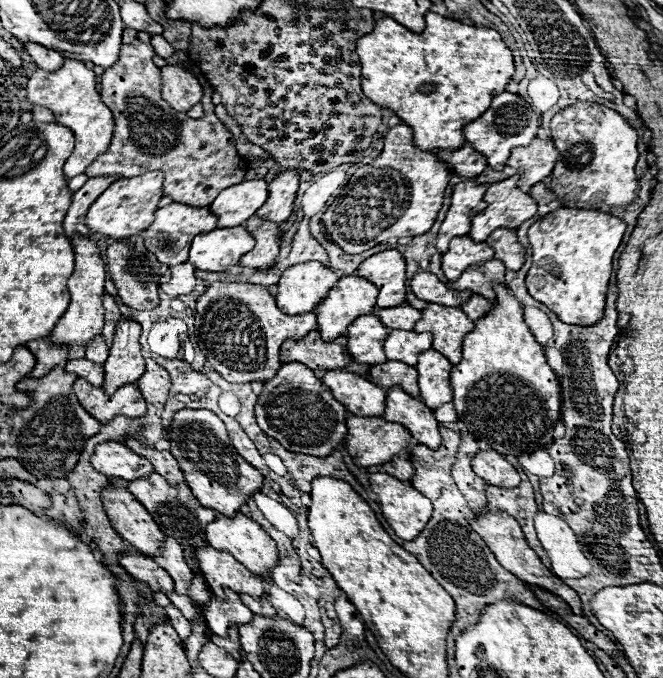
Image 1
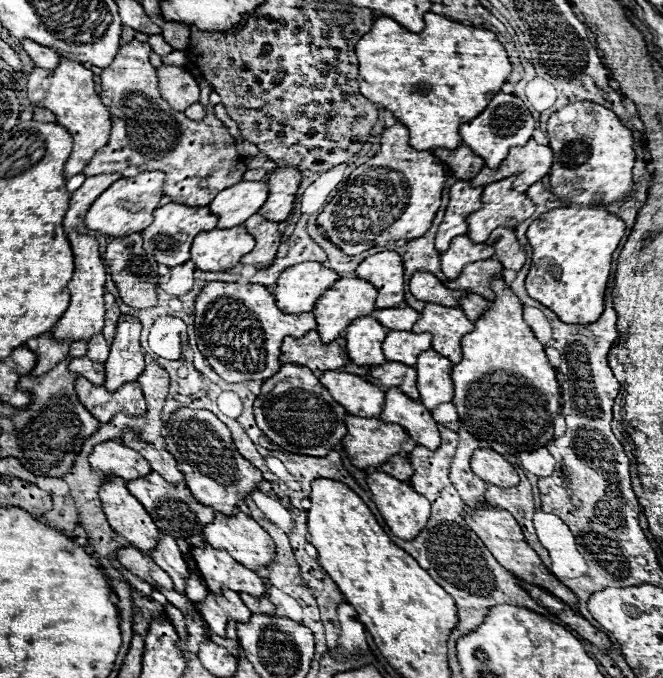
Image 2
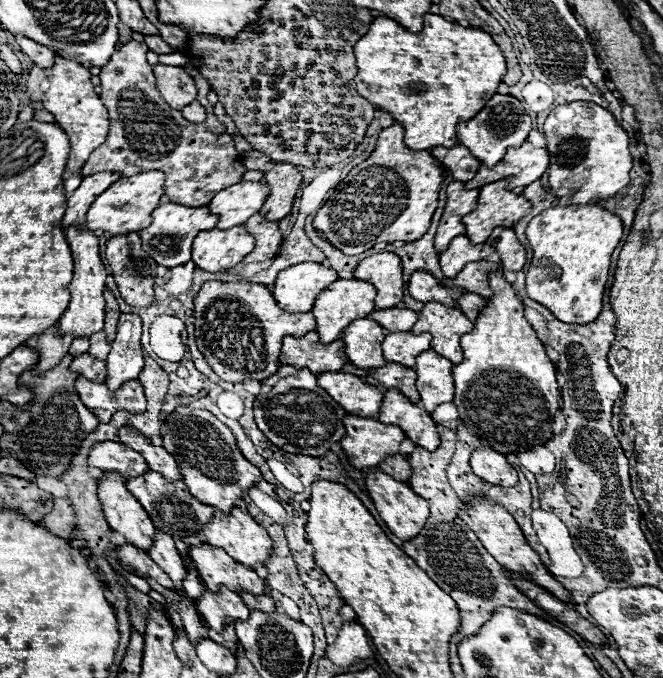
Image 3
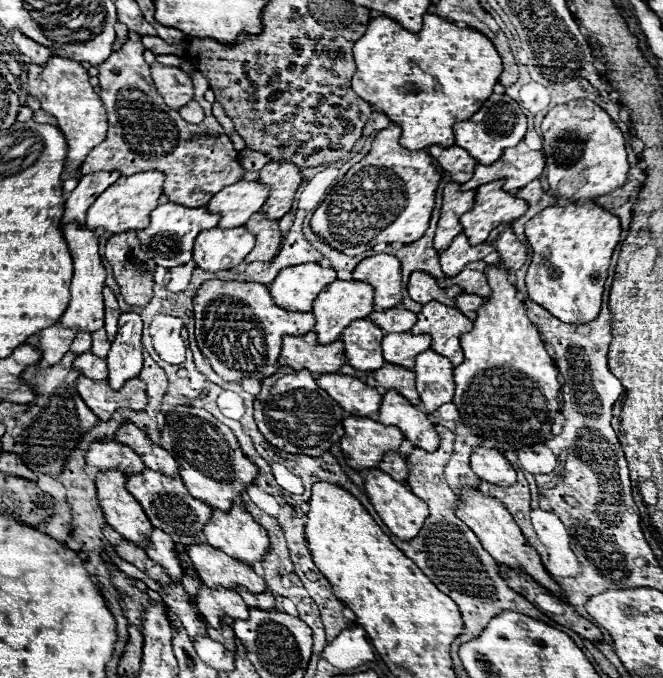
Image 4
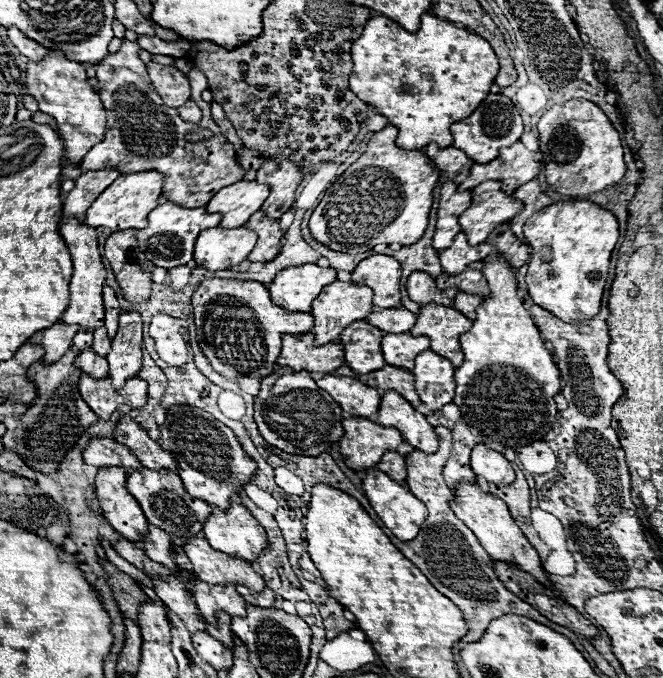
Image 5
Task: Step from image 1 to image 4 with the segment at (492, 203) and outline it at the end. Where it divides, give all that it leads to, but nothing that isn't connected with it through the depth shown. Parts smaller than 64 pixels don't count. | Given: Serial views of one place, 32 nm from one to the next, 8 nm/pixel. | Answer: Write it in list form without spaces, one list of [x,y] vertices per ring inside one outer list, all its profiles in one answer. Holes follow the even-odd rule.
[[[500,180],[482,184],[476,188],[474,196],[474,208],[464,212],[460,216],[460,224],[464,228],[464,234],[468,236],[470,244],[482,244],[486,242],[488,234],[498,224],[510,224],[520,214],[526,212],[528,204],[508,192],[502,190]]]

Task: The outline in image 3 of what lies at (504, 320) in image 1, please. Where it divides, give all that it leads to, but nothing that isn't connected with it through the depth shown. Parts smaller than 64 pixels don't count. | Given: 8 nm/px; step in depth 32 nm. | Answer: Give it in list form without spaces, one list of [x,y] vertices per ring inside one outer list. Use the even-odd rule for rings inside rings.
[[[492,270],[490,274],[490,288],[494,296],[488,304],[480,310],[480,316],[474,322],[474,330],[460,338],[464,360],[454,366],[454,404],[458,406],[460,420],[466,428],[486,440],[494,450],[508,454],[530,450],[532,446],[546,444],[552,436],[552,422],[556,412],[560,410],[560,384],[556,382],[556,366],[546,356],[544,344],[538,340],[536,330],[524,318],[524,304],[518,300],[516,290],[504,278],[504,270]]]

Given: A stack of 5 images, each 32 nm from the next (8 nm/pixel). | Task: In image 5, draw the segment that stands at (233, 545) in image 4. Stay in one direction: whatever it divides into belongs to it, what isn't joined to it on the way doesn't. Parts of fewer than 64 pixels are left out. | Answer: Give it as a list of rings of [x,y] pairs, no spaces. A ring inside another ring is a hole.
[[[230,502],[226,510],[212,508],[202,532],[214,550],[240,556],[248,562],[256,560],[266,546],[264,528],[238,502]]]

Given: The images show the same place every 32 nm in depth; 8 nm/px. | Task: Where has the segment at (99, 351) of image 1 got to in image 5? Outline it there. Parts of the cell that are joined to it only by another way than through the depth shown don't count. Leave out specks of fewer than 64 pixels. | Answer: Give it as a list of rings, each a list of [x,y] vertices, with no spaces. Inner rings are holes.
[[[102,326],[100,330],[96,330],[94,332],[94,342],[92,342],[92,348],[94,348],[94,352],[96,354],[100,354],[100,356],[106,356],[108,352],[110,352],[110,338],[106,336],[106,328]]]

